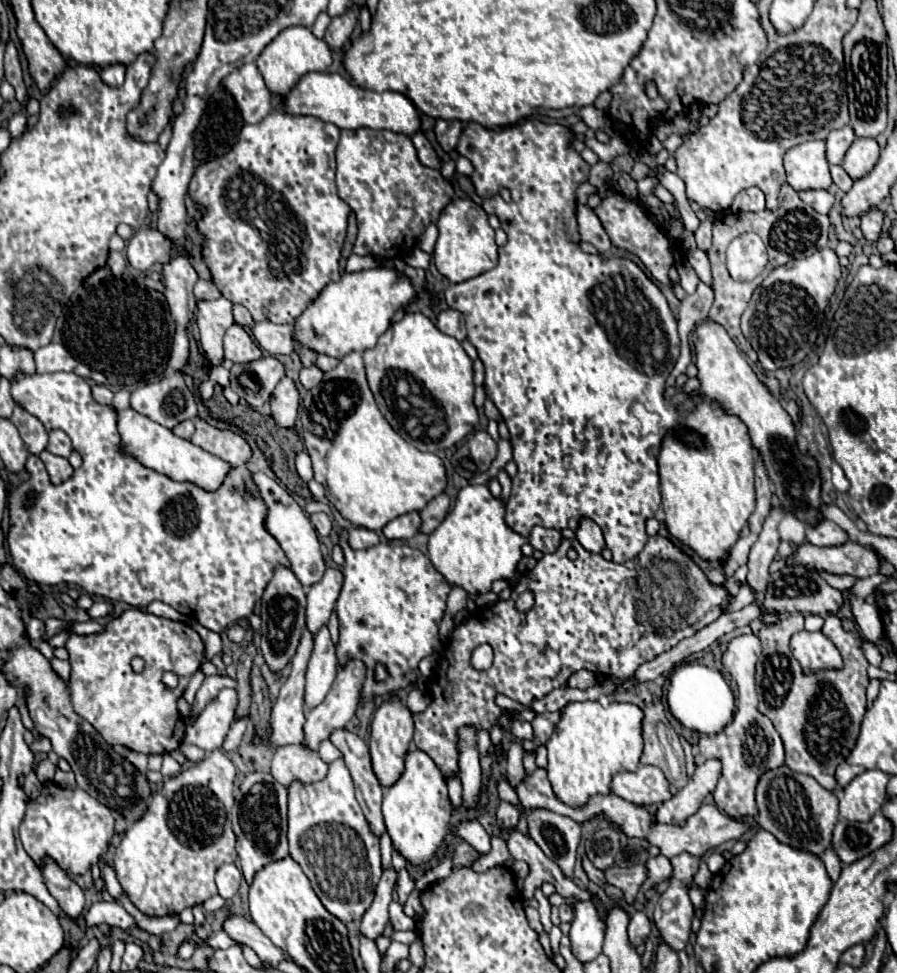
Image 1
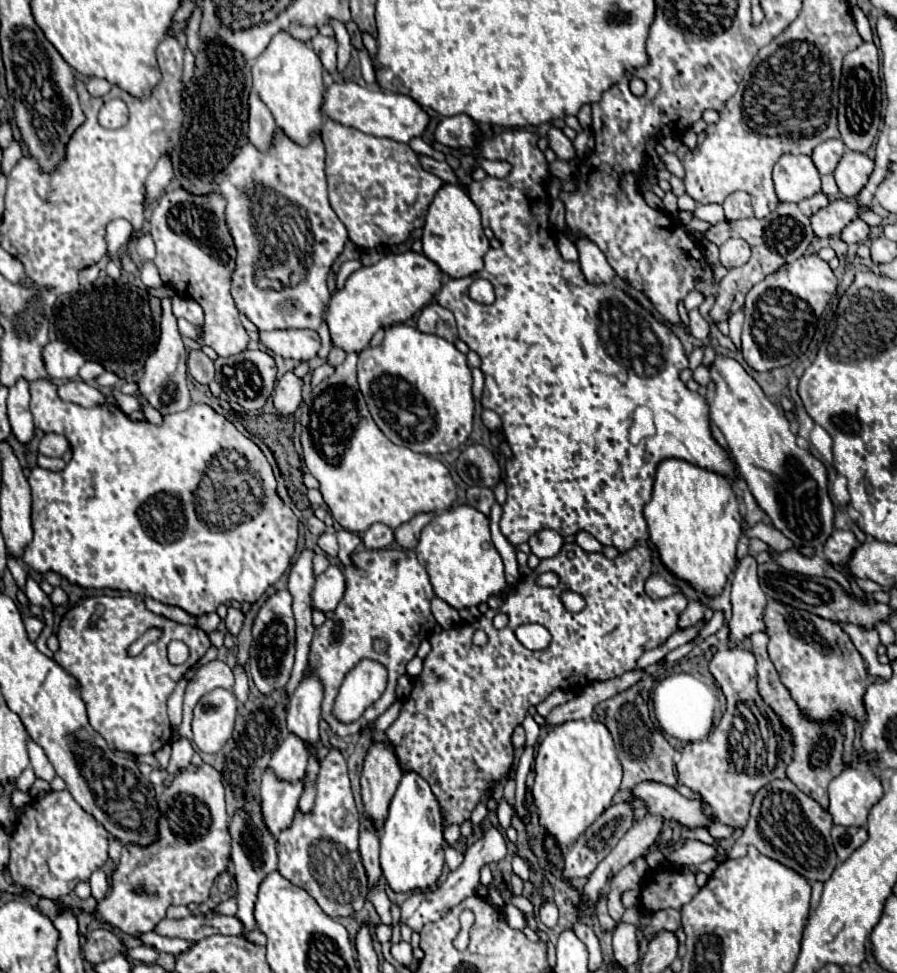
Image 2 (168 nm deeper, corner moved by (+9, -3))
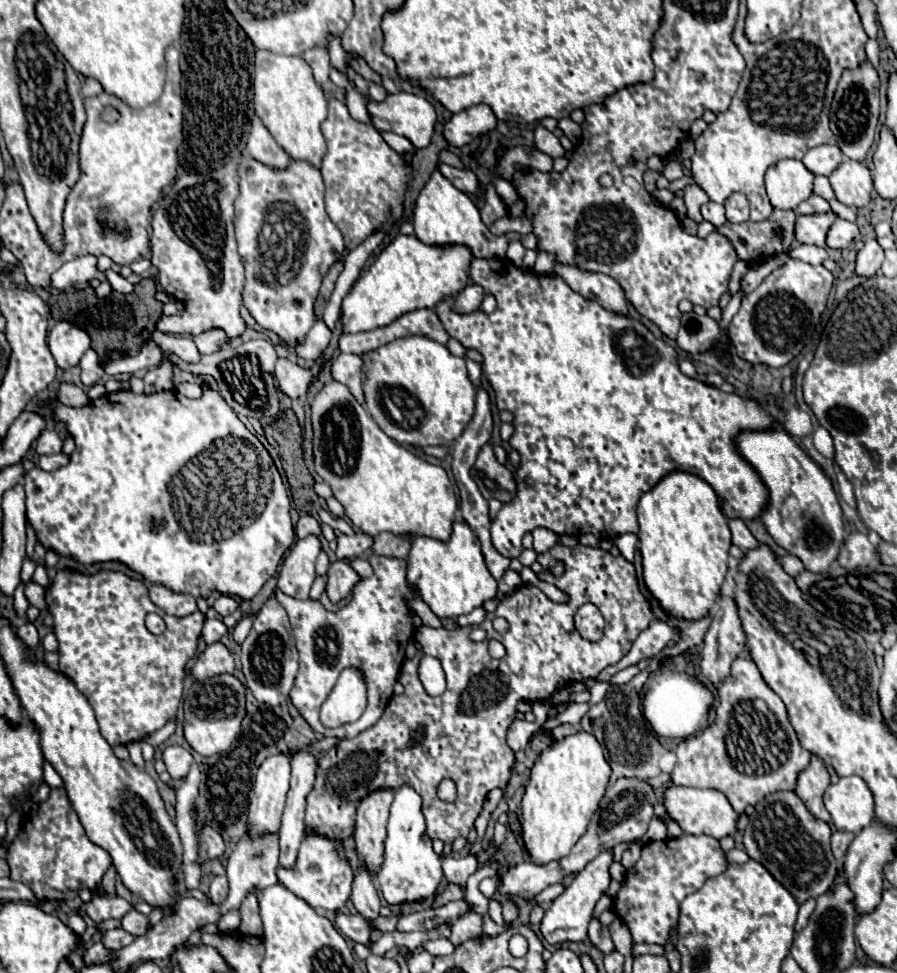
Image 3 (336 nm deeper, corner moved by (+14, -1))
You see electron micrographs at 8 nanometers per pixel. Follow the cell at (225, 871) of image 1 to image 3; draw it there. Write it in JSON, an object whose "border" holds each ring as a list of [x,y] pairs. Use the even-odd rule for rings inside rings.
{"border":[[[214,877],[214,881],[210,883],[210,899],[214,903],[220,903],[220,901],[224,901],[226,893],[228,893],[228,881],[226,881],[226,877]]]}

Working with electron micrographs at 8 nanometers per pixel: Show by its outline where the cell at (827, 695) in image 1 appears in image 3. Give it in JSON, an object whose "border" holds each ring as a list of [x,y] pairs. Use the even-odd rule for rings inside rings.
{"border":[[[812,755],[808,767],[802,769],[796,777],[796,795],[802,799],[806,809],[816,819],[822,819],[826,823],[830,823],[830,813],[822,803],[822,795],[828,785],[830,785],[830,775],[824,761],[818,755]]]}

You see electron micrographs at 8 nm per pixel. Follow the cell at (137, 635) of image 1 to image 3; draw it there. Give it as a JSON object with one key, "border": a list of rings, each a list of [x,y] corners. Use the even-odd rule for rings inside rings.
{"border":[[[58,571],[52,587],[46,591],[46,603],[54,619],[56,639],[60,643],[60,671],[70,677],[76,683],[78,691],[88,699],[96,713],[100,733],[112,747],[142,741],[150,733],[164,727],[168,719],[176,717],[184,689],[184,665],[198,647],[206,619],[200,611],[182,619],[172,617],[150,601],[148,589],[142,581],[112,571],[100,571],[90,577],[72,571]],[[148,613],[158,613],[166,621],[166,631],[162,635],[152,635],[144,627],[144,617]]]}

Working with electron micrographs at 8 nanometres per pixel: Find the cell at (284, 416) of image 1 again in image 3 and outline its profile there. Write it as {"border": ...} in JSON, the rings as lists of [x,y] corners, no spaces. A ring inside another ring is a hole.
{"border":[[[278,359],[274,375],[276,375],[278,387],[284,395],[288,395],[290,399],[300,399],[308,393],[308,387],[310,387],[316,371],[314,371],[314,367],[310,367],[310,369],[298,367],[290,359]]]}

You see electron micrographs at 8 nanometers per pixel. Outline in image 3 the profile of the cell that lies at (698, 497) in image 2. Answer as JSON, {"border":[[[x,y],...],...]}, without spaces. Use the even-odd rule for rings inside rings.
{"border":[[[672,471],[638,501],[638,539],[644,583],[674,617],[700,619],[708,615],[728,571],[730,527],[716,491],[698,475]]]}

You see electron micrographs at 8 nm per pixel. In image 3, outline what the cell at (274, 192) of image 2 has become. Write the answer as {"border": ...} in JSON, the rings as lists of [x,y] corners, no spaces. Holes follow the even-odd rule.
{"border":[[[242,155],[238,165],[240,195],[234,201],[234,231],[242,261],[248,259],[248,273],[242,291],[244,307],[256,323],[276,333],[288,345],[304,339],[316,321],[314,301],[322,277],[344,253],[340,229],[324,209],[324,181],[308,161],[292,159],[288,167],[274,169]]]}

